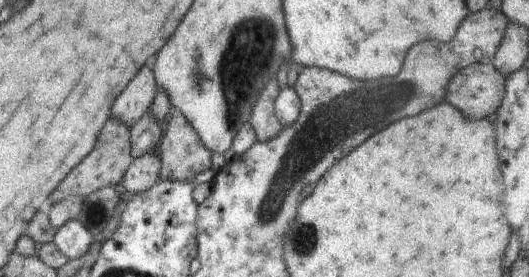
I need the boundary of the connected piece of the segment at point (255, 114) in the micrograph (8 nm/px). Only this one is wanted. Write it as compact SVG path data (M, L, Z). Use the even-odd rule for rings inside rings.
M272 77L260 91L248 122L256 133L258 142L272 140L284 128L274 114L274 102L280 92L278 80Z

